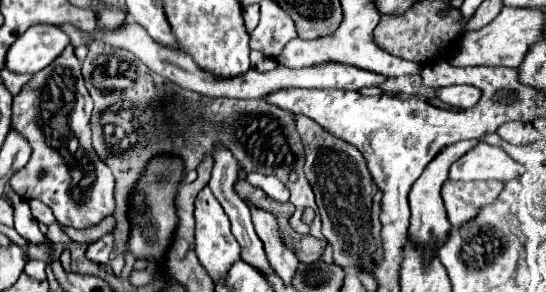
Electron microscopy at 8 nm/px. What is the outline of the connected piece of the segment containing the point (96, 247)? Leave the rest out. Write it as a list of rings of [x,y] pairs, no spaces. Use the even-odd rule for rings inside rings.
[[[104,235],[102,239],[98,239],[96,243],[92,243],[88,247],[88,257],[92,261],[106,263],[108,261],[108,255],[110,255],[110,249],[112,249],[112,235]]]

